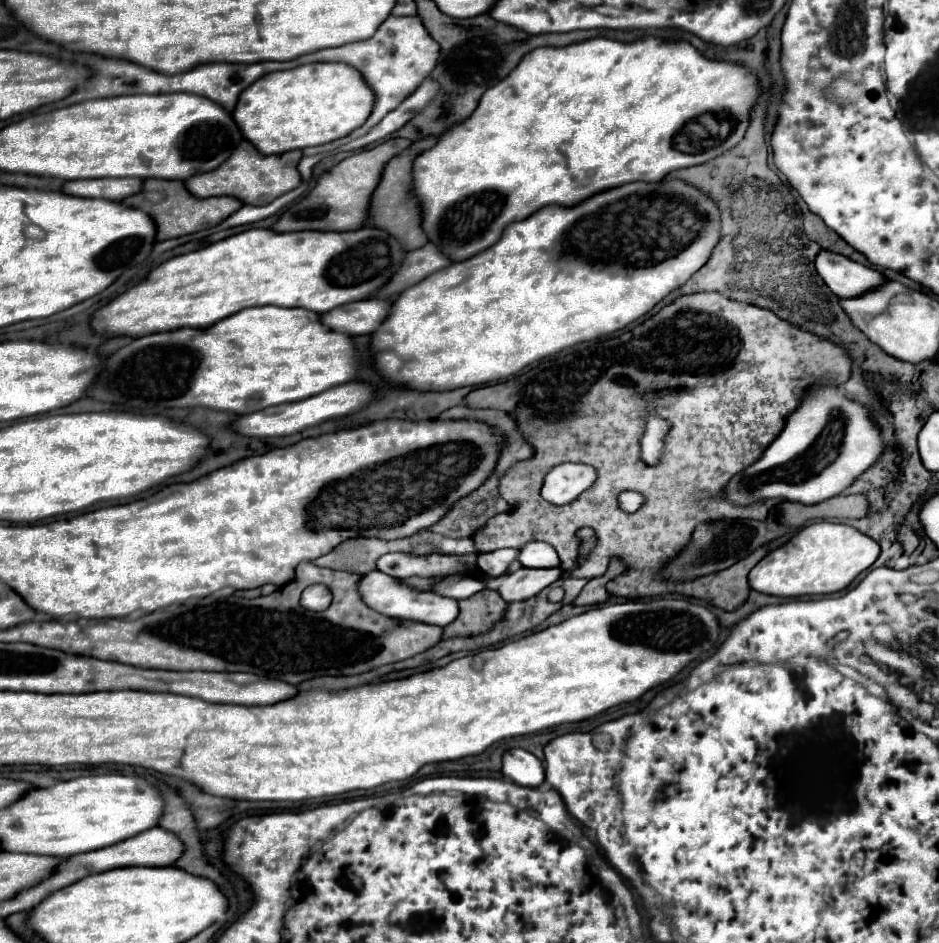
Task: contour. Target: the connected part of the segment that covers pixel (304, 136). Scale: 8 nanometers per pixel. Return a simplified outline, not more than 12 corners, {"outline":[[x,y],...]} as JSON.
{"outline":[[343,62],[253,82],[233,110],[263,154],[321,146],[375,106]]}

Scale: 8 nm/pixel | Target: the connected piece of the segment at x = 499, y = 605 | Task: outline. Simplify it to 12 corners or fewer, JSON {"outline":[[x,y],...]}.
{"outline":[[497,590],[459,600],[443,640],[485,634],[505,616]]}

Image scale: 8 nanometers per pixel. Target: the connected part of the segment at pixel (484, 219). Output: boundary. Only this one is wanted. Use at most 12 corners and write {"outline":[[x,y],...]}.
{"outline":[[535,48],[415,158],[453,262],[743,140],[751,66]]}

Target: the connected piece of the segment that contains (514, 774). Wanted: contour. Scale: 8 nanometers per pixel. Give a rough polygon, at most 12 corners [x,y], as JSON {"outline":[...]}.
{"outline":[[523,748],[503,754],[503,778],[537,788],[543,762]]}

